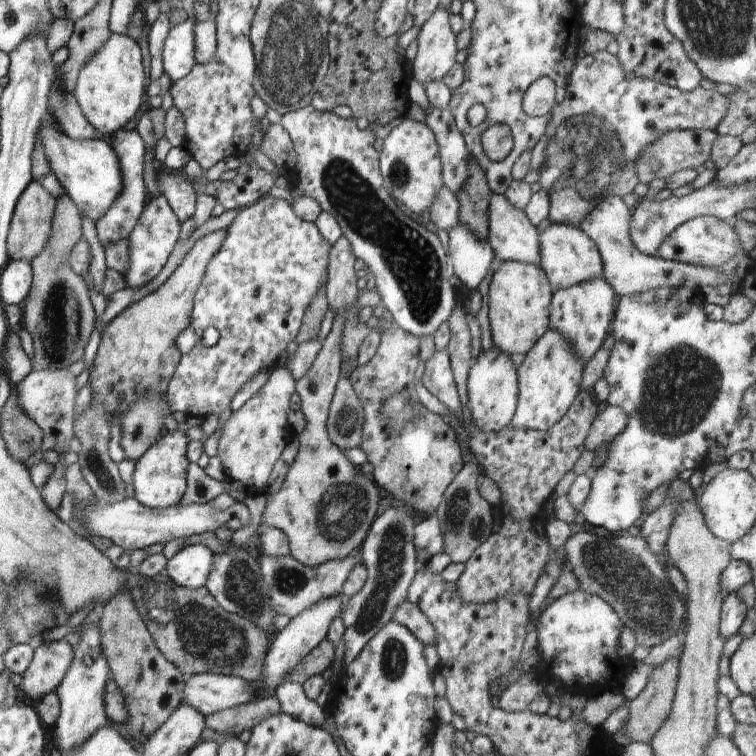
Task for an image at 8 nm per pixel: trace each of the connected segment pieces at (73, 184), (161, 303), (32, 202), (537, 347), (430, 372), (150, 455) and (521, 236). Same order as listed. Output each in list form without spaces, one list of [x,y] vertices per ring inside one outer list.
[[[41,122],[37,136],[45,148],[51,172],[56,175],[66,194],[72,199],[82,218],[95,222],[112,206],[120,190],[122,175],[118,157],[110,143],[103,139],[78,140],[68,136],[58,125]]]
[[[224,229],[209,233],[198,239],[189,250],[171,276],[156,291],[148,294],[134,304],[128,305],[116,318],[113,318],[105,326],[101,334],[101,341],[94,357],[91,372],[89,375],[92,398],[101,401],[108,416],[115,417],[115,424],[121,426],[129,406],[139,398],[149,393],[157,393],[162,397],[166,394],[170,379],[179,365],[182,353],[176,347],[176,338],[182,330],[189,327],[191,323],[191,312],[193,309],[193,298],[204,276],[208,261],[216,254],[216,251],[223,244],[226,231]]]
[[[32,180],[25,188],[25,192],[20,195],[15,206],[7,234],[7,251],[10,260],[30,262],[44,250],[51,233],[56,205],[57,199],[52,197],[38,181]]]
[[[548,328],[517,367],[519,395],[510,425],[542,432],[551,429],[578,396],[584,367],[584,360],[572,352],[569,340]]]
[[[447,349],[434,351],[425,362],[425,369],[420,380],[446,408],[463,420],[461,402],[457,393],[457,384],[451,367],[451,360]]]
[[[183,427],[161,436],[146,450],[142,457],[135,462],[133,472],[133,485],[137,501],[147,507],[166,508],[176,506],[181,502],[185,493],[187,482],[187,446],[189,443],[187,433]]]
[[[493,193],[490,198],[490,243],[498,260],[520,261],[541,266],[539,230],[527,217],[524,210],[512,206],[505,195]]]

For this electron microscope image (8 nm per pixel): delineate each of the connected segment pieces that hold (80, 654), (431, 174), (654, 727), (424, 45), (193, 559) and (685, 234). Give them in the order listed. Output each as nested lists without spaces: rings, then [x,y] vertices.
[[[82,626],[80,629],[82,640],[73,648],[72,662],[55,690],[59,698],[59,715],[52,728],[56,749],[62,755],[82,746],[100,727],[110,724],[104,710],[103,696],[111,670],[101,647],[99,626]]]
[[[403,118],[402,123],[383,140],[382,150],[379,151],[379,169],[384,188],[394,200],[402,202],[412,212],[429,210],[444,186],[439,146],[434,133],[426,123]]]
[[[671,657],[664,663],[656,665],[648,677],[645,688],[630,701],[629,721],[624,726],[632,742],[650,744],[652,737],[658,732],[662,723],[668,718],[675,697],[677,680],[679,677],[679,658]]]
[[[437,8],[417,34],[418,51],[408,72],[424,88],[429,82],[442,81],[456,62],[458,49],[449,23],[450,15],[448,9]]]
[[[201,544],[187,545],[179,550],[164,570],[178,586],[189,589],[204,587],[213,563],[213,553]]]
[[[706,215],[687,220],[673,230],[662,242],[655,256],[717,269],[740,252],[745,253],[735,228],[719,218]]]

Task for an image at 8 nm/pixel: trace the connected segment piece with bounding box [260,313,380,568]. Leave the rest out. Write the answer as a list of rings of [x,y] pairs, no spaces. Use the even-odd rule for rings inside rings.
[[[339,313],[334,317],[332,328],[323,340],[322,348],[316,355],[310,370],[295,382],[296,392],[301,400],[299,411],[305,416],[306,425],[299,435],[298,454],[288,469],[282,486],[271,495],[266,492],[266,506],[261,516],[260,527],[274,527],[281,530],[288,537],[290,554],[298,562],[312,568],[334,559],[343,559],[355,549],[360,548],[376,518],[376,508],[378,508],[378,489],[380,488],[373,482],[374,478],[354,466],[328,436],[327,418],[330,401],[342,372],[343,362],[339,344],[347,314]]]

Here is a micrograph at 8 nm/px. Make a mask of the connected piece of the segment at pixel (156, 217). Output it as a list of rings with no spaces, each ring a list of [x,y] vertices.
[[[162,194],[150,199],[144,205],[144,210],[139,214],[134,228],[129,232],[126,240],[129,242],[129,259],[127,269],[123,274],[128,288],[140,289],[154,278],[168,260],[174,245],[179,241],[178,235],[181,222],[166,197]]]

